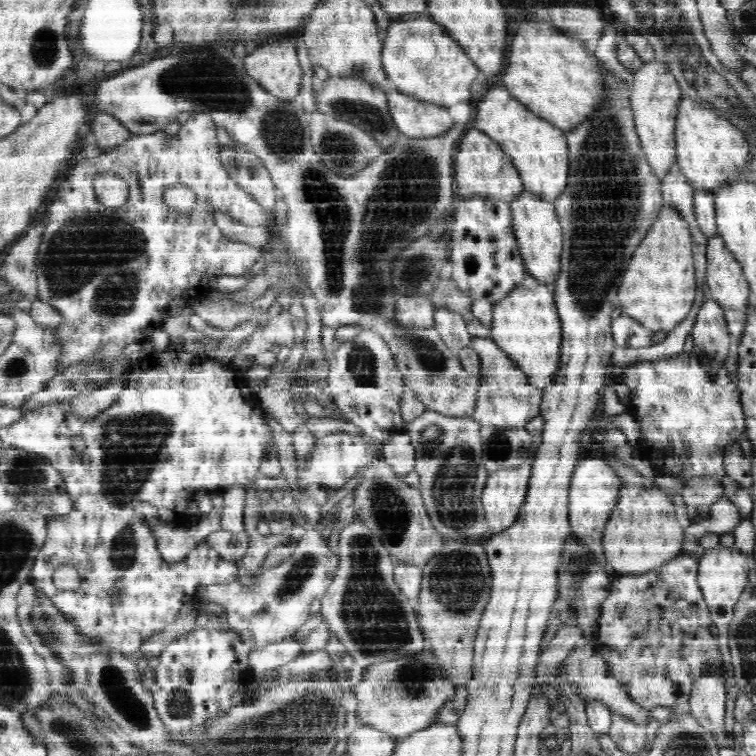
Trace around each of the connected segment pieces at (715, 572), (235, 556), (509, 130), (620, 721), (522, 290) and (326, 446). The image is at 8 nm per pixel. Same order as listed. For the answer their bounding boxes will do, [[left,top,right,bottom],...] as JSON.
[[697,546,753,735],[206,529,250,562],[473,86,570,203],[608,712,647,754],[489,275,563,390],[298,432,384,490]]

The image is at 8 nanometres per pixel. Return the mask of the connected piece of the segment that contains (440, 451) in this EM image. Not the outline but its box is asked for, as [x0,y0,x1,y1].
[408,409,490,540]

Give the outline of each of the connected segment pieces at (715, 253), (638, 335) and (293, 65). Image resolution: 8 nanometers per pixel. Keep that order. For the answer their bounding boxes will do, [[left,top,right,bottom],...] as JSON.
[[705,234,752,310],[611,312,653,349],[243,42,302,101]]

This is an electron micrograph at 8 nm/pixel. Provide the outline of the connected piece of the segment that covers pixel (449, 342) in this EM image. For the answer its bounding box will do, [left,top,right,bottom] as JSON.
[433,308,472,352]

